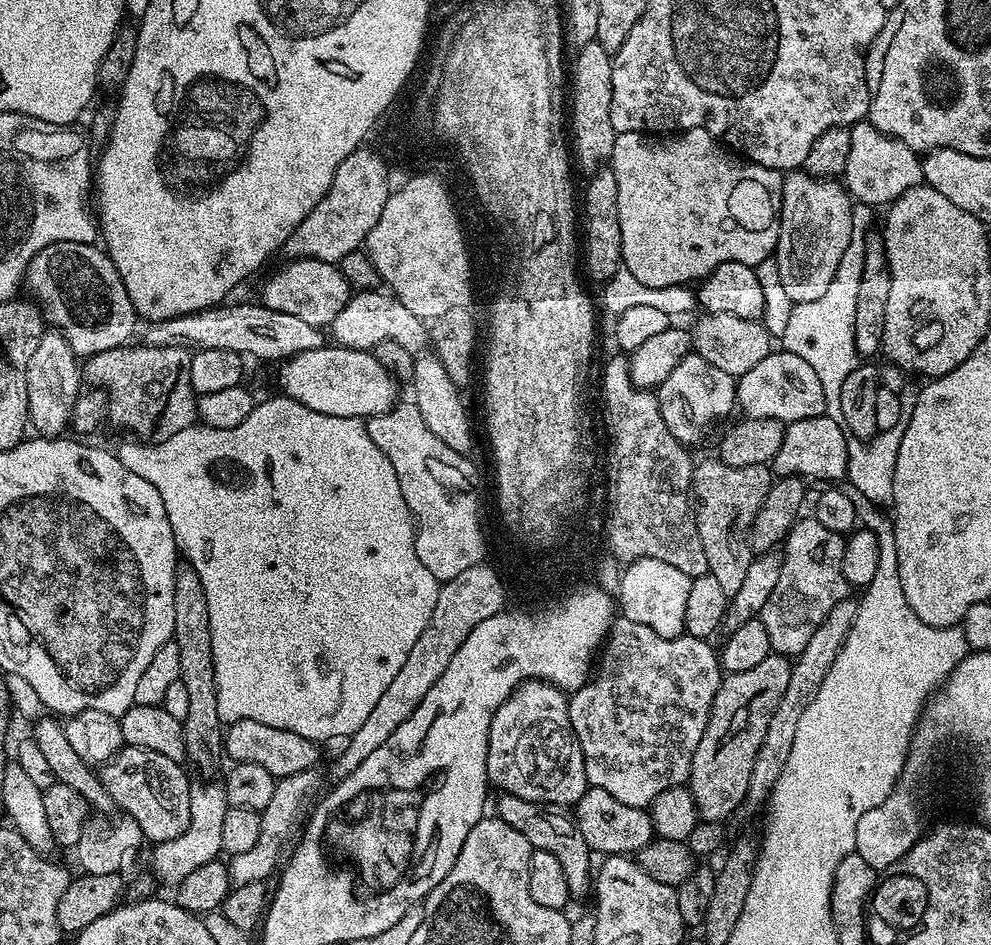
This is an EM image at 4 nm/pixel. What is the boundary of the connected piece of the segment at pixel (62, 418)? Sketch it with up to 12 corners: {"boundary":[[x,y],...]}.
{"boundary":[[46,330],[26,362],[31,427],[69,431],[82,393],[78,358]]}

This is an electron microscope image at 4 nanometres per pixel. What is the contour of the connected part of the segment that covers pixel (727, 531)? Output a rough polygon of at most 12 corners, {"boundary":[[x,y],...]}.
{"boundary":[[767,464],[695,465],[691,495],[712,576],[729,598],[754,559]]}

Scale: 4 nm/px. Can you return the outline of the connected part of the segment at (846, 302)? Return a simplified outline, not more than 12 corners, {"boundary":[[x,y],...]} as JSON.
{"boundary":[[854,236],[817,302],[793,304],[783,351],[814,369],[825,415],[859,367],[854,346],[865,239]]}

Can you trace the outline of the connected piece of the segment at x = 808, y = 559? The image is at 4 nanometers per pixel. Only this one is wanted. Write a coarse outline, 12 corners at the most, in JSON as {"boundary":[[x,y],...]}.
{"boundary":[[800,518],[758,617],[775,655],[799,656],[849,599],[845,543]]}

